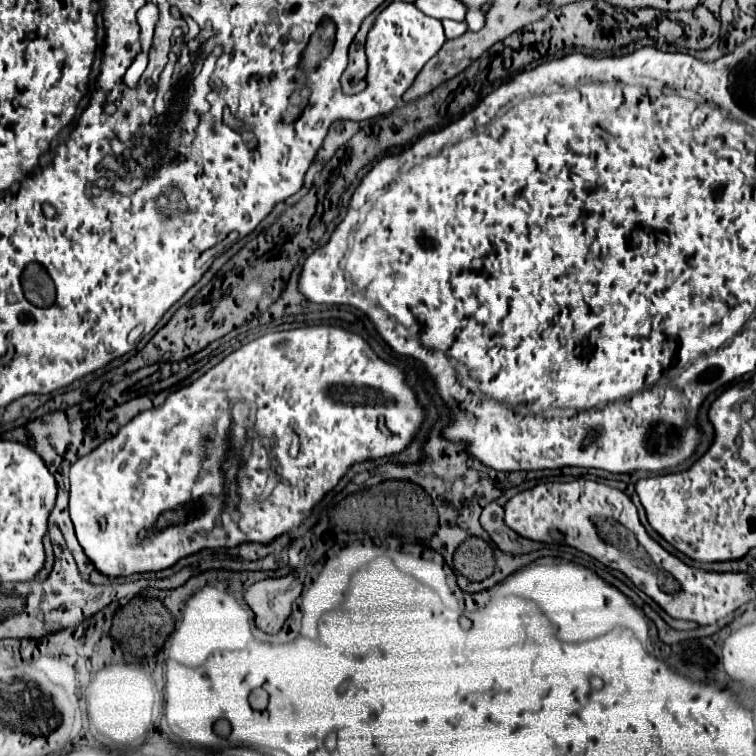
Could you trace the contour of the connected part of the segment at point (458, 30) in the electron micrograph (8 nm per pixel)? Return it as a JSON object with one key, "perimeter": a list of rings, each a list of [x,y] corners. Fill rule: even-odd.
{"perimeter":[[[451,19],[442,20],[442,25],[447,39],[459,37],[463,32],[467,32],[467,30],[469,30],[465,22],[457,22]]]}

